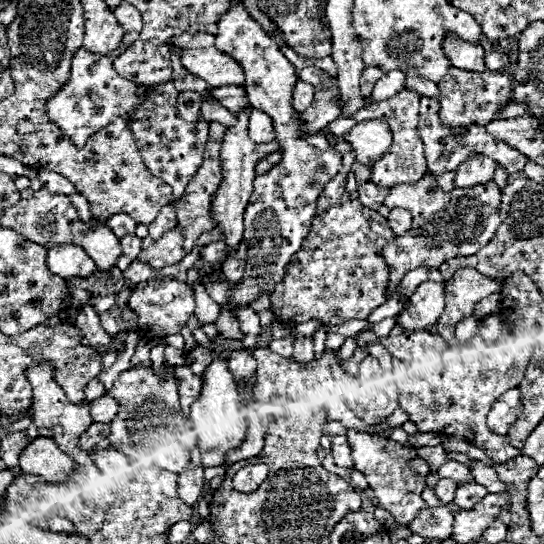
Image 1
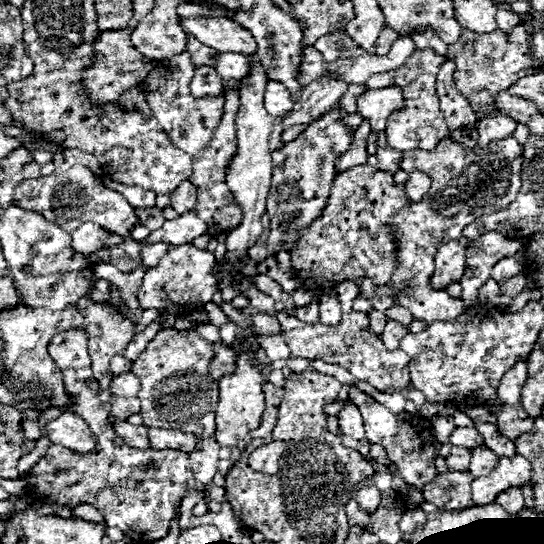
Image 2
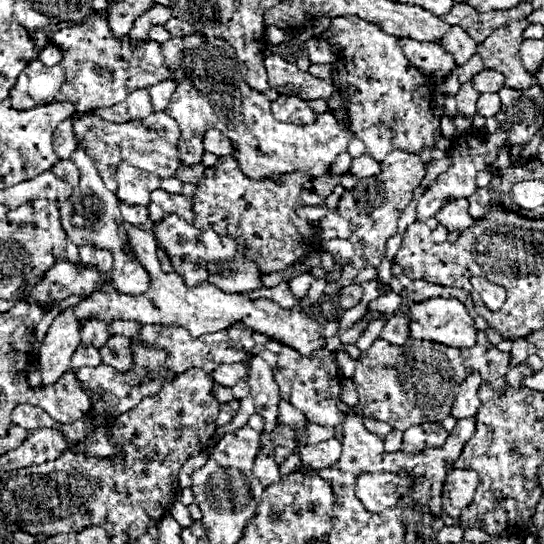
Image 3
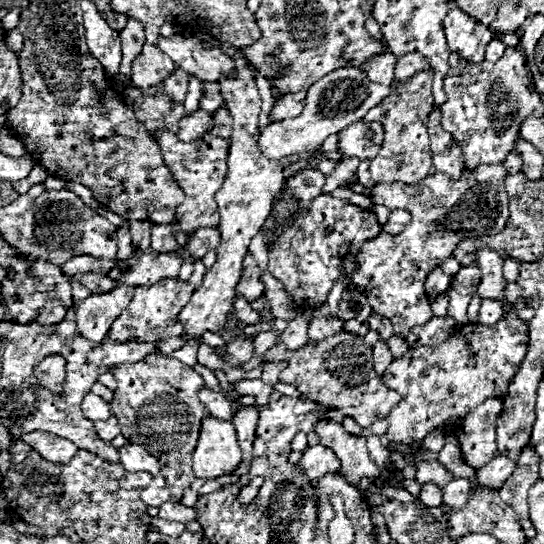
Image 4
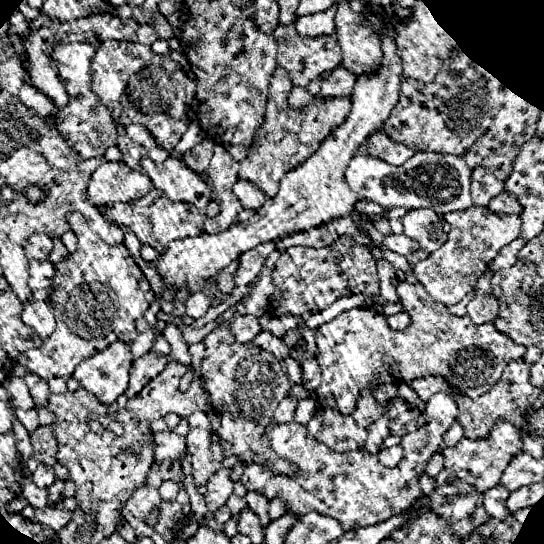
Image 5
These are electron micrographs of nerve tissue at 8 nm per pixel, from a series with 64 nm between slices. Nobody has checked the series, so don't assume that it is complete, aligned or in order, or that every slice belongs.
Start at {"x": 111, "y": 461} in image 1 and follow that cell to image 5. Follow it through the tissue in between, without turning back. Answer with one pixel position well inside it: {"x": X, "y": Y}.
{"x": 2, "y": 149}

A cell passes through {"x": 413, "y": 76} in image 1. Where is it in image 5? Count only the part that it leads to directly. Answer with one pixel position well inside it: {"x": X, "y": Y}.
{"x": 504, "y": 202}

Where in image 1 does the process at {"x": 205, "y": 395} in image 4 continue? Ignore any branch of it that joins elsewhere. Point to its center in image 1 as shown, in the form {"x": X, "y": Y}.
{"x": 190, "y": 386}

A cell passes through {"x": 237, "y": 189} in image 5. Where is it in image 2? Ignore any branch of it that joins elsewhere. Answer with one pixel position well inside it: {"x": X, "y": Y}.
{"x": 228, "y": 217}

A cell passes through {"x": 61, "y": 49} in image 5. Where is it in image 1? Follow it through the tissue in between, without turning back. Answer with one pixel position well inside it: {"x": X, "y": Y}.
{"x": 15, "y": 278}

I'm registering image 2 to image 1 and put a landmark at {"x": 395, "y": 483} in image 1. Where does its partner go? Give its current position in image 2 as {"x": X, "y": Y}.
{"x": 411, "y": 453}

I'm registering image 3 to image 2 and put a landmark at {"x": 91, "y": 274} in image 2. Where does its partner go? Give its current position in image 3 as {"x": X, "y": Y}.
{"x": 301, "y": 468}

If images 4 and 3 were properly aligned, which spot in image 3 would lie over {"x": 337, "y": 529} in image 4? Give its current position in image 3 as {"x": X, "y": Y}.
{"x": 524, "y": 198}

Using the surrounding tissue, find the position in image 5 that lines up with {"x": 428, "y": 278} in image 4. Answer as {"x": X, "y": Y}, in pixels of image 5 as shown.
{"x": 378, "y": 384}

